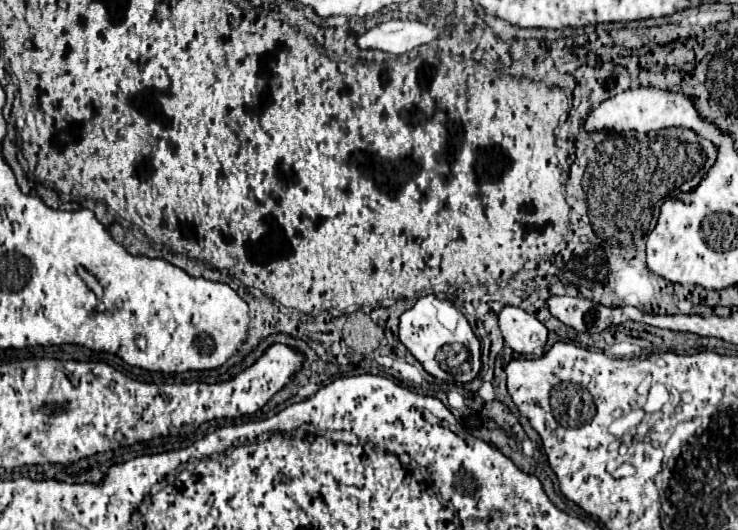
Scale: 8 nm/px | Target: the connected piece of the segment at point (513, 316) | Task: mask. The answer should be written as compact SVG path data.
M504 306L498 314L498 324L506 344L520 354L540 354L546 344L546 326L516 306Z

